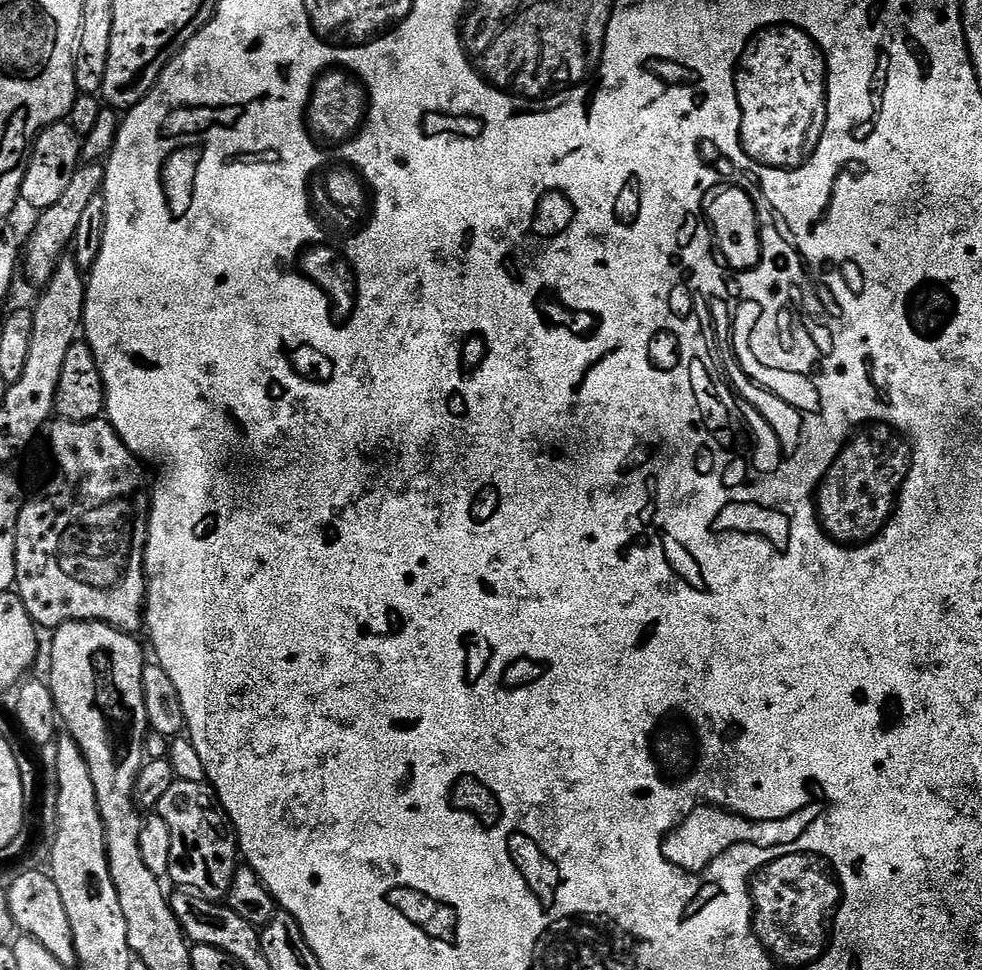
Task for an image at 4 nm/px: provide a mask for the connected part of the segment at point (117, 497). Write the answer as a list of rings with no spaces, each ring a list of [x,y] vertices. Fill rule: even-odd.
[[[59,418],[53,419],[47,425],[46,436],[48,432],[48,465],[44,468],[44,477],[40,480],[40,485],[36,488],[36,493],[29,495],[24,501],[24,505],[20,508],[20,517],[18,518],[18,526],[16,527],[16,582],[14,585],[15,591],[18,593],[20,601],[26,606],[26,610],[30,614],[30,618],[41,629],[55,630],[60,628],[63,624],[69,624],[75,620],[96,620],[99,624],[108,624],[112,628],[116,628],[120,632],[127,632],[129,634],[136,634],[144,628],[144,605],[148,598],[148,578],[144,575],[144,547],[146,546],[146,538],[148,537],[148,510],[150,507],[150,496],[146,491],[144,493],[144,472],[141,461],[128,449],[122,442],[122,438],[117,434],[112,425],[108,423],[107,419],[101,418],[98,420],[91,420],[90,422],[70,422],[69,420],[61,420]]]

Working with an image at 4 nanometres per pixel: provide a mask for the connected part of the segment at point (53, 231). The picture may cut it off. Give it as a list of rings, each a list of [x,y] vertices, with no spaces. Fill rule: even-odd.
[[[81,163],[77,168],[74,178],[70,178],[70,187],[62,193],[62,198],[54,202],[54,206],[43,209],[39,213],[40,221],[32,232],[32,237],[26,240],[26,247],[22,252],[22,268],[28,271],[28,276],[37,286],[48,283],[48,279],[54,274],[58,262],[65,255],[66,249],[73,243],[75,231],[78,230],[78,222],[85,213],[86,206],[92,201],[95,195],[102,192],[104,187],[103,163],[85,164]]]

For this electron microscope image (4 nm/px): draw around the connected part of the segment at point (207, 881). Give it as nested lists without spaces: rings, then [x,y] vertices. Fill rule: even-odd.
[[[175,780],[162,794],[158,805],[158,814],[170,826],[170,866],[167,879],[173,880],[176,886],[191,890],[207,900],[223,901],[230,890],[230,882],[234,882],[234,874],[238,867],[238,841],[235,831],[230,827],[228,815],[216,796],[216,791],[207,782],[186,782]]]

